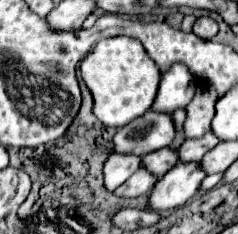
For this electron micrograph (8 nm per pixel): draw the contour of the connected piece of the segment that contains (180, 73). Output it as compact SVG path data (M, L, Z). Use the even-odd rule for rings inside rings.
M174 64L160 80L158 96L152 104L154 112L174 114L180 108L186 108L194 96L196 84L192 84L192 76L188 76L188 68L182 64Z

